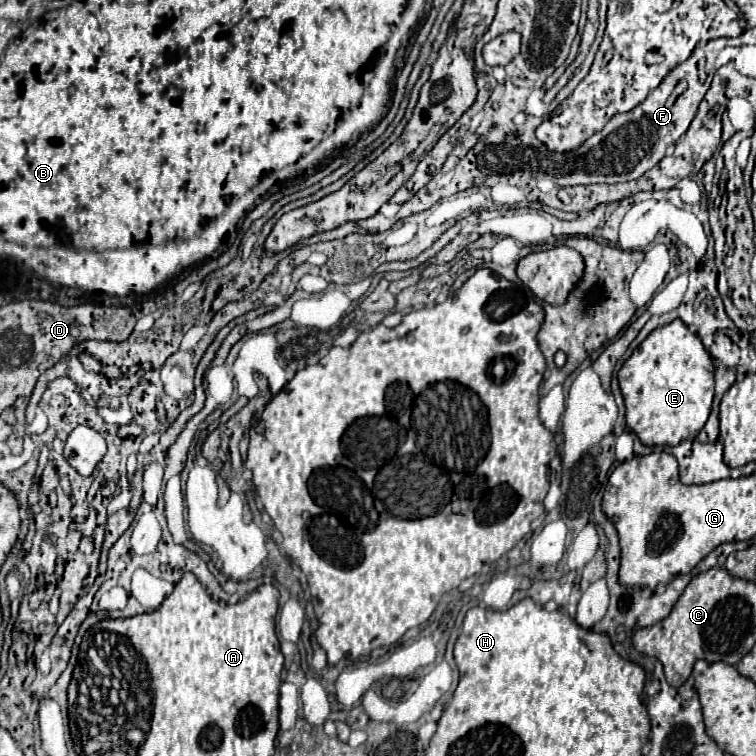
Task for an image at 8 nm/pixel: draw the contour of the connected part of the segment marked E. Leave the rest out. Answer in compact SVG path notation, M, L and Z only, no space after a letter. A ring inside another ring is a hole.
M677 318L667 326L653 330L629 356L629 360L619 370L619 386L627 406L627 426L639 436L645 446L677 446L683 440L691 440L705 426L711 400L714 398L714 366L709 352L703 348L703 342L697 334L689 332L689 328Z

